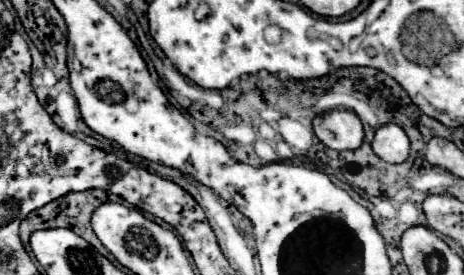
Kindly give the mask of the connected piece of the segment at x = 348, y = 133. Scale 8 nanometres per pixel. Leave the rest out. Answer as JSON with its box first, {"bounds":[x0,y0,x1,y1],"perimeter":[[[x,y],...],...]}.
{"bounds":[313,110,363,150],"perimeter":[[[331,110],[313,118],[315,136],[331,150],[357,150],[363,142],[363,126],[351,110]]]}

